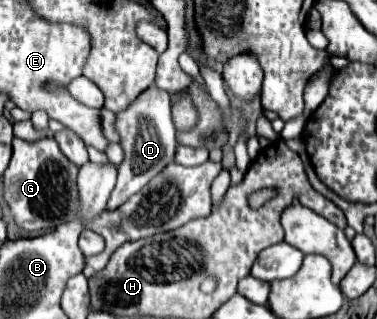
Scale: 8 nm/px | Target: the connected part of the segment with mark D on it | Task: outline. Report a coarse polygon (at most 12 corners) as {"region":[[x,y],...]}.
{"region":[[146,89],[116,115],[126,153],[114,211],[176,155],[170,95]]}

